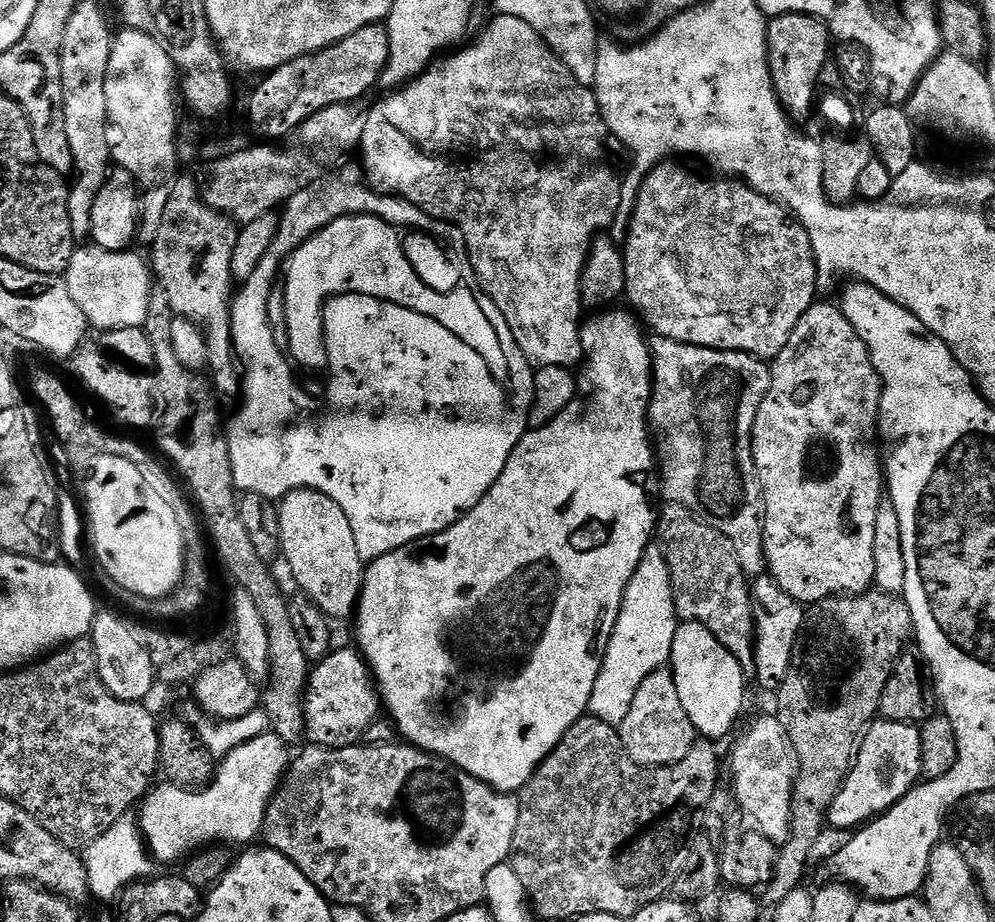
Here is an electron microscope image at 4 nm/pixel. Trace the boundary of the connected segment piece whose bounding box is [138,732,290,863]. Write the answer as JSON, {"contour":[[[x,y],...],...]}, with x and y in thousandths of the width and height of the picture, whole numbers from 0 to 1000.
{"contour":[[[274,794],[260,797],[251,805],[237,810],[225,820],[218,830],[212,850],[206,856],[187,856],[163,848],[154,854],[142,871],[139,884],[142,906],[150,920],[150,925],[158,935],[175,935],[186,932],[194,924],[214,915],[232,915],[231,913],[249,913],[262,906],[266,879],[273,868],[274,860],[280,854],[291,828],[291,816],[285,803]]]}

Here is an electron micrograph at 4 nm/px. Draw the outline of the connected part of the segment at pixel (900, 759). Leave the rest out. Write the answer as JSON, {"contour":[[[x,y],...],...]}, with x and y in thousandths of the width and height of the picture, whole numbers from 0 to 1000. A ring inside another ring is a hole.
{"contour":[[[887,779],[873,785],[861,812],[856,833],[832,880],[831,893],[860,900],[897,876],[926,845],[927,800],[920,785],[904,785]]]}

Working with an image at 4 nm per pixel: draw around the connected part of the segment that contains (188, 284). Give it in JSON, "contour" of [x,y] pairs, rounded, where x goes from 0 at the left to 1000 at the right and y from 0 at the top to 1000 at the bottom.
{"contour":[[[183,191],[176,196],[178,200],[174,202],[173,209],[170,210],[169,218],[165,221],[165,230],[160,231],[161,244],[157,247],[157,257],[151,261],[151,269],[153,269],[151,294],[156,307],[167,319],[174,341],[180,346],[195,349],[204,357],[209,385],[208,402],[213,403],[211,412],[218,426],[222,431],[233,430],[236,425],[238,428],[243,421],[243,399],[239,394],[233,366],[232,328],[235,320],[233,281],[235,280],[235,267],[239,262],[239,244],[230,234],[216,230],[213,225],[205,220],[198,196],[196,200],[191,192]]]}

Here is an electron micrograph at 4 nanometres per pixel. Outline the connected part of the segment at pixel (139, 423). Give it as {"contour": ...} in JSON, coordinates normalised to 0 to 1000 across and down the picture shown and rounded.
{"contour":[[[85,371],[80,374],[70,392],[72,403],[102,434],[110,438],[117,446],[117,451],[125,460],[133,464],[149,464],[153,454],[159,451],[159,434],[153,431],[155,412],[152,407],[142,406],[124,394],[118,393],[110,383],[106,382],[96,371]]]}

